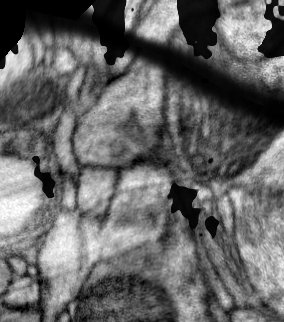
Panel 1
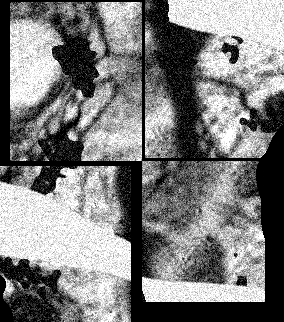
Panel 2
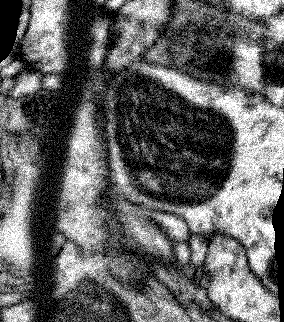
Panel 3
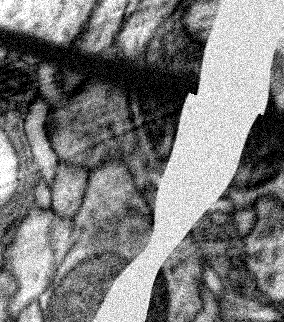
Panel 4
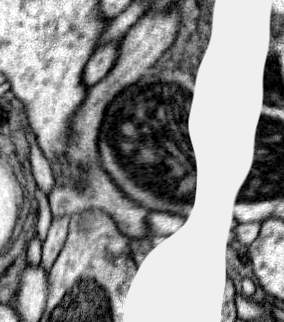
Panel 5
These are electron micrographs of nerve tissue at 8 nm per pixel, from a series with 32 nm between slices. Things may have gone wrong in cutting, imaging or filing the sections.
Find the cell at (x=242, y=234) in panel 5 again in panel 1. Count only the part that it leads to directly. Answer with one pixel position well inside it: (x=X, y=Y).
(x=225, y=210)

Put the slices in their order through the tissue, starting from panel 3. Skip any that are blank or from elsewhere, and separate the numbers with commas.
3, 2, 5, 4, 1

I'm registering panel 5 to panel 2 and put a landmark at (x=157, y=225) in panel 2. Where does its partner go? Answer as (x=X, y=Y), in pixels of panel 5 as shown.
(x=181, y=73)

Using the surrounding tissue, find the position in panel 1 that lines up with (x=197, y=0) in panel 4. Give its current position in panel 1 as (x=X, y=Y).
(x=232, y=12)

